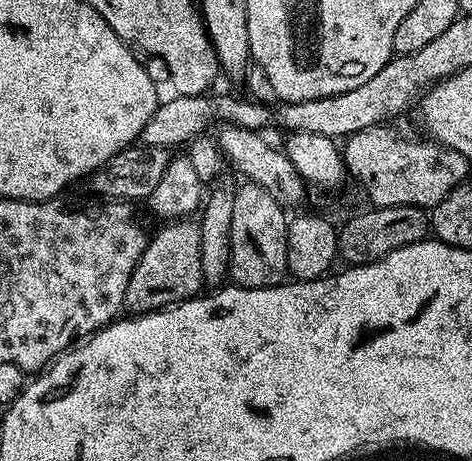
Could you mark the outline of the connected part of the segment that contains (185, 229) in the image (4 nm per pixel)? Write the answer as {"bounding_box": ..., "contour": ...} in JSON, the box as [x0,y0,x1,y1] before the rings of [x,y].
{"bounding_box":[125,218,203,313],"contour":[[[188,218],[169,221],[164,224],[162,231],[157,232],[146,242],[143,253],[131,273],[131,281],[127,281],[125,303],[133,313],[159,311],[163,307],[182,303],[185,299],[194,298],[203,287],[203,267],[201,265],[201,229],[196,222]]]}

